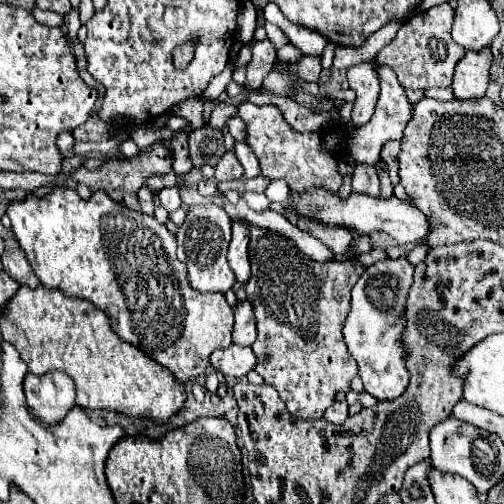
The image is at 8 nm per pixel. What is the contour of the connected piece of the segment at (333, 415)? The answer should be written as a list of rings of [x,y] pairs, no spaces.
[[[335,401],[335,403],[325,411],[323,417],[325,417],[327,421],[335,423],[335,425],[345,423],[347,417],[349,417],[349,405],[347,405],[347,401]]]

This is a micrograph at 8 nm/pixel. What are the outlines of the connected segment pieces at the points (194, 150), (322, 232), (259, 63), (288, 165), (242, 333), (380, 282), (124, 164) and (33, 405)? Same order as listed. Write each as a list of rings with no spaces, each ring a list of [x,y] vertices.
[[[201,127],[189,135],[189,151],[195,169],[201,165],[209,165],[209,159],[225,155],[225,137],[221,129],[215,127]]]
[[[295,215],[295,217],[297,217],[297,227],[299,229],[317,237],[333,253],[345,253],[347,251],[347,247],[351,243],[349,231],[339,231],[339,227],[319,227],[319,223],[311,223],[311,219],[303,219],[303,215]]]
[[[269,39],[253,43],[253,59],[247,67],[247,83],[245,85],[249,89],[259,91],[265,75],[273,69],[275,59],[277,59],[277,53],[275,53],[275,47],[271,45]]]
[[[243,103],[239,106],[239,117],[247,125],[247,145],[255,151],[261,171],[271,181],[283,179],[293,191],[307,191],[307,187],[327,187],[327,191],[339,193],[343,177],[339,173],[339,155],[323,145],[323,131],[295,131],[275,105],[254,105]]]
[[[237,301],[235,305],[235,327],[233,327],[233,343],[237,345],[253,345],[255,343],[255,317],[251,311],[251,301]]]
[[[401,257],[371,265],[351,291],[351,313],[343,327],[345,343],[359,365],[359,375],[363,379],[365,391],[379,401],[397,399],[409,385],[409,369],[405,365],[403,345],[407,319],[403,319],[403,309],[411,283],[413,265]]]
[[[155,143],[153,149],[149,153],[143,153],[135,159],[117,159],[117,161],[107,161],[103,163],[101,167],[89,171],[89,169],[77,169],[75,171],[75,179],[79,183],[85,183],[91,191],[97,191],[97,189],[103,189],[113,201],[125,205],[125,207],[131,207],[131,209],[141,209],[139,207],[139,201],[137,201],[137,191],[145,185],[145,181],[151,177],[151,175],[165,175],[171,171],[171,157],[165,153],[163,149],[165,145],[163,143]]]
[[[49,371],[47,375],[25,375],[27,407],[45,423],[59,423],[75,405],[75,385],[69,375]]]

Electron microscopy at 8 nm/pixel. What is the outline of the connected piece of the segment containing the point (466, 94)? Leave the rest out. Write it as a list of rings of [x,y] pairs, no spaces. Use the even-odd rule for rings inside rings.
[[[491,47],[483,51],[467,51],[463,59],[455,67],[453,75],[453,93],[457,99],[483,97],[489,83],[489,67],[491,67]]]

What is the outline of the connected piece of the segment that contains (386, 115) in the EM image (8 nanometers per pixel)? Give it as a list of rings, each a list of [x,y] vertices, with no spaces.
[[[379,65],[379,85],[381,85],[381,95],[379,95],[373,119],[365,127],[353,129],[351,135],[349,135],[349,141],[347,141],[347,155],[355,163],[375,165],[379,161],[379,153],[381,153],[383,143],[389,141],[389,139],[401,139],[405,125],[411,119],[411,103],[407,101],[405,91],[399,85],[395,73],[389,67],[385,67],[385,65]]]

